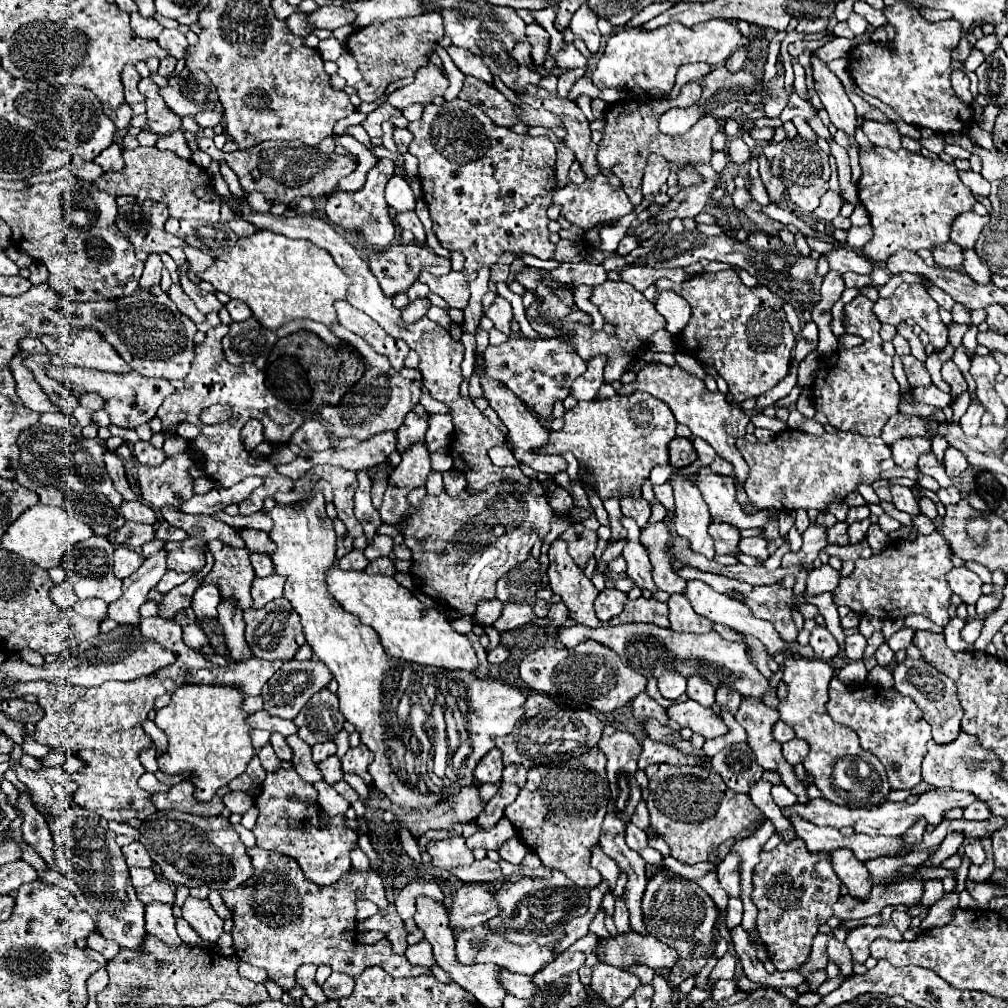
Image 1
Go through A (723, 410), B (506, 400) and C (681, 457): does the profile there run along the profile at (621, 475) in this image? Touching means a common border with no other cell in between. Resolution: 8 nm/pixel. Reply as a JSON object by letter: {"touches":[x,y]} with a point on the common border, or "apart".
{"A":{"touches":[654,397]},"B":{"touches":[551,454]},"C":{"touches":[667,448]}}

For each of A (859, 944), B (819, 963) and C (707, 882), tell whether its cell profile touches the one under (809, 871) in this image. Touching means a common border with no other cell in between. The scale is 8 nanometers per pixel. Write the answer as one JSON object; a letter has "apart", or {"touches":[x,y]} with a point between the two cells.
{"A":"apart","B":{"touches":[809,952]},"C":"apart"}

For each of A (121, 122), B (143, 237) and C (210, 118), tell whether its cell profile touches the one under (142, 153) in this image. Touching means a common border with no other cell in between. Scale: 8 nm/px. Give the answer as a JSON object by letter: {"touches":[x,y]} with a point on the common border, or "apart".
{"A":"apart","B":{"touches":[157,201]},"C":"apart"}

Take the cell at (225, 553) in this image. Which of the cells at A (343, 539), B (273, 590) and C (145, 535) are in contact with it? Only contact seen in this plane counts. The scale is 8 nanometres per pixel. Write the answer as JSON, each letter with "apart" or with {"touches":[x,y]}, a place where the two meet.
{"A":"apart","B":{"touches":[250,591]},"C":"apart"}

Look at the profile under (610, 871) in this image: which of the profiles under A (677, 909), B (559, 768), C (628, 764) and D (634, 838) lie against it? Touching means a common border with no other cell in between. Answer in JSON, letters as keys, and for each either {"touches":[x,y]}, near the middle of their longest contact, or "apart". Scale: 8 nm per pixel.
{"A":"apart","B":{"touches":[592,866]},"C":{"touches":[610,857]},"D":"apart"}

